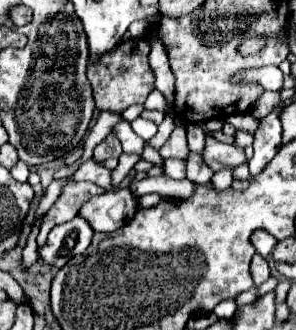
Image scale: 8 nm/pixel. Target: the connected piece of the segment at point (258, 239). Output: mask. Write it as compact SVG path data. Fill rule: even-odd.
M257 230L257 232L253 232L253 236L251 236L251 244L255 246L255 250L265 258L265 256L269 256L269 252L273 250L273 246L277 244L277 238L273 238L269 232L265 232L265 230Z

